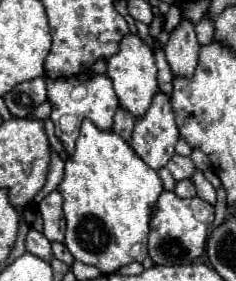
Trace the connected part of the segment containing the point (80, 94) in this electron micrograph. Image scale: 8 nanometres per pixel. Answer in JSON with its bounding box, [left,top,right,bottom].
[46,73,118,159]

